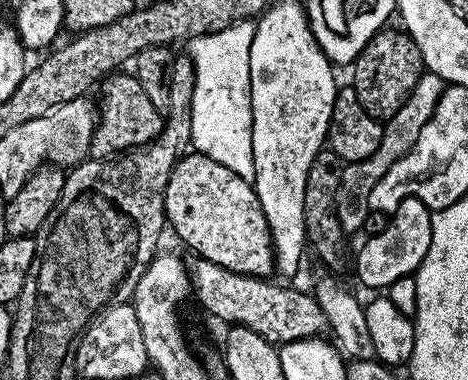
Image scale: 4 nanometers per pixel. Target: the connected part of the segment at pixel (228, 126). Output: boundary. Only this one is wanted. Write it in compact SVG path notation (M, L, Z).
M241 19L227 29L206 33L189 44L191 65L195 68L195 89L191 99L191 142L194 151L213 158L213 162L221 162L221 166L229 166L233 174L237 174L242 180L250 181L254 179L255 174L251 133L253 114L250 112L249 50L253 43L255 27L250 19Z

